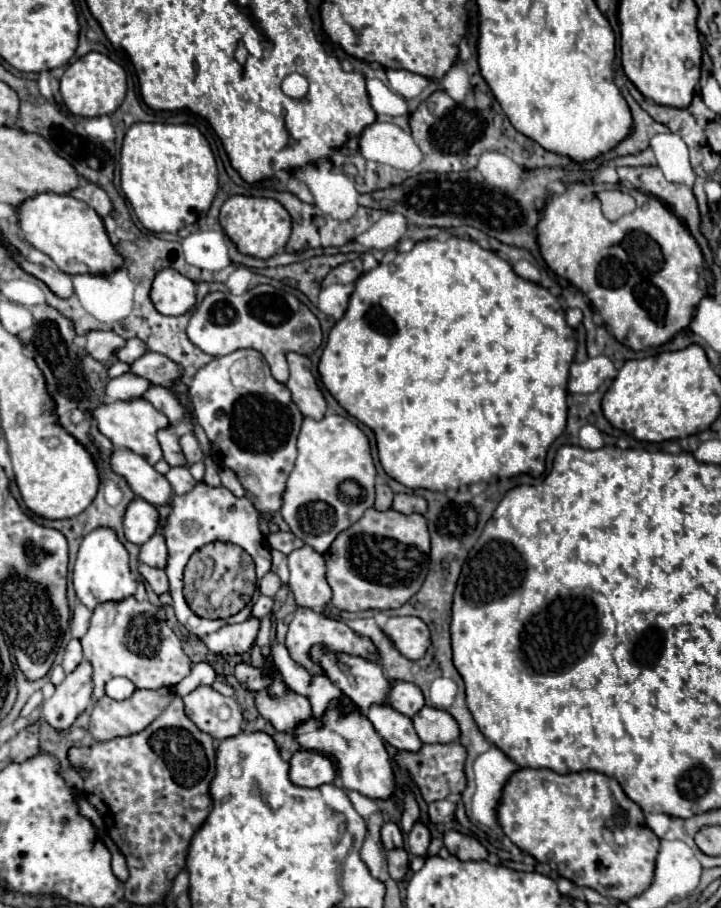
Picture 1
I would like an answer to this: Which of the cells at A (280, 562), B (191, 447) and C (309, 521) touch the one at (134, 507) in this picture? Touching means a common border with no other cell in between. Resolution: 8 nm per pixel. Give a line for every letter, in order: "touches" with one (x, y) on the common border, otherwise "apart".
A: apart
B: apart
C: apart

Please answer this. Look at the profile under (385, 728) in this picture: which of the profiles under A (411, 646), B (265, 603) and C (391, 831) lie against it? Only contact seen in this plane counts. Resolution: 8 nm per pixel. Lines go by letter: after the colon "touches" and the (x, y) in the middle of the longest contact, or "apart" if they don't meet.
A: apart
B: apart
C: apart

